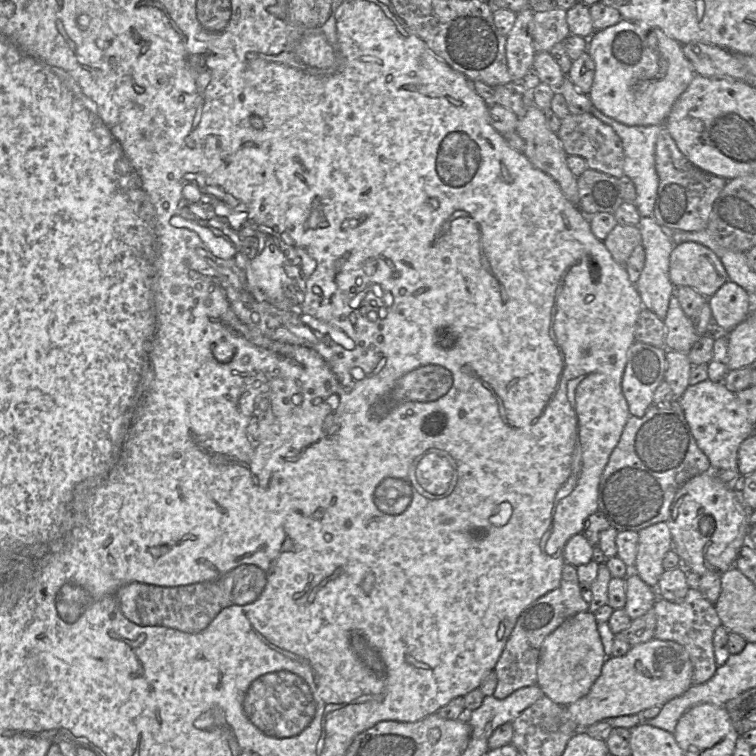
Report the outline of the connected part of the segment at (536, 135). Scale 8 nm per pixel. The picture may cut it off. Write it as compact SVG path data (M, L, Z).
M531 107L523 117L519 117L515 132L524 140L525 149L523 154L532 165L549 175L560 187L564 196L575 206L579 203L577 177L567 165L567 154L557 134L550 130L543 111L537 107Z

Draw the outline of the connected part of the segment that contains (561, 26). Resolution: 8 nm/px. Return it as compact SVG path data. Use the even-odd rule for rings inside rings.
M557 7L544 12L534 12L533 15L533 47L538 52L549 52L557 43L561 43L570 35L567 23L567 11Z

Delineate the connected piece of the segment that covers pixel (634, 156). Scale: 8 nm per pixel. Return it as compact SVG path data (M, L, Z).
M594 105L590 113L600 121L611 126L622 141L624 151L624 175L629 177L636 188L634 204L641 217L649 217L654 214L654 205L659 185L659 177L655 168L655 145L663 126L629 126L620 123L599 111Z

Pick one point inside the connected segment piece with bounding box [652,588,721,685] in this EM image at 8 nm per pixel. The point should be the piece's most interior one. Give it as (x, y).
(691, 623)

